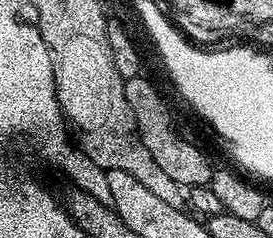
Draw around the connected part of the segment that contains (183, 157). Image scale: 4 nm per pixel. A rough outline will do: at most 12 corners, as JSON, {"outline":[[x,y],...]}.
{"outline":[[146,75],[125,83],[138,134],[160,171],[209,185],[212,164],[178,134]]}

